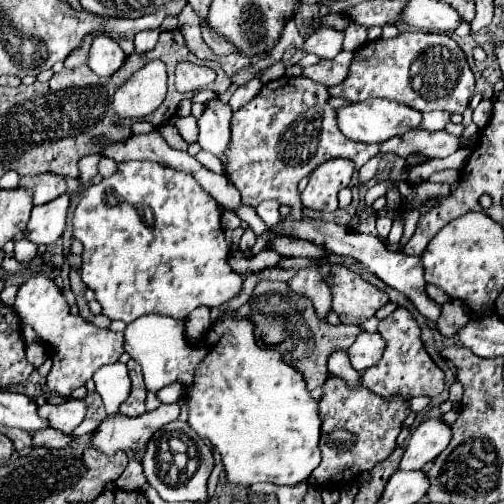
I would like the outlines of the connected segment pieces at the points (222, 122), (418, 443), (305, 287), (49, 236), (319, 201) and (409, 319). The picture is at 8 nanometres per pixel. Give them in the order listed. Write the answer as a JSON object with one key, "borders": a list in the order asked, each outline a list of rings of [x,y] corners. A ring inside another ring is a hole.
{"borders":[[[[209,100],[203,116],[197,120],[197,144],[217,158],[225,158],[231,144],[231,108],[221,100]]],[[[443,420],[421,422],[405,448],[405,454],[399,462],[399,470],[419,470],[447,448],[451,440],[451,428]]],[[[315,264],[315,266],[307,266],[307,268],[297,270],[295,276],[287,282],[287,286],[295,294],[309,298],[321,320],[327,318],[327,314],[331,312],[331,298],[333,296],[331,296],[331,290],[327,288],[327,284],[323,282],[323,264]]],[[[65,192],[47,204],[33,206],[31,220],[27,224],[27,238],[35,244],[55,244],[65,230],[69,204],[69,192]]],[[[331,158],[319,164],[311,176],[307,188],[301,192],[305,208],[333,212],[337,208],[337,192],[349,186],[355,172],[355,162],[349,158]]],[[[397,308],[393,314],[389,314],[385,320],[379,322],[379,334],[387,340],[387,350],[383,358],[369,370],[363,372],[363,384],[379,394],[379,396],[439,396],[443,392],[443,370],[431,360],[431,356],[425,350],[425,344],[421,340],[421,328],[413,314],[405,308]]]]}

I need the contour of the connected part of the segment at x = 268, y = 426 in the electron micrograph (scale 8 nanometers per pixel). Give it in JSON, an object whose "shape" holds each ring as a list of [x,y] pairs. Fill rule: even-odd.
{"shape":[[[227,310],[195,344],[185,336],[185,320],[161,314],[139,316],[125,328],[125,352],[143,368],[147,410],[159,406],[155,396],[157,390],[173,382],[183,384],[185,404],[189,408],[187,424],[199,434],[199,438],[209,440],[219,450],[227,480],[233,486],[253,486],[259,482],[273,482],[279,486],[297,484],[307,480],[311,470],[319,466],[319,402],[309,394],[303,374],[289,366],[277,348],[259,344],[255,338],[255,324],[245,318],[235,318],[235,310]]]}

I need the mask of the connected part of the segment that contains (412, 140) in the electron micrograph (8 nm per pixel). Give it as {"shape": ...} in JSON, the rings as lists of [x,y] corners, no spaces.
{"shape":[[[413,128],[411,132],[405,132],[403,136],[395,136],[391,140],[385,140],[383,144],[379,144],[381,152],[391,152],[401,158],[405,158],[407,154],[413,154],[413,152],[423,152],[429,158],[445,158],[445,156],[453,154],[459,146],[461,146],[459,138],[455,138],[443,130],[431,132],[425,128]]]}

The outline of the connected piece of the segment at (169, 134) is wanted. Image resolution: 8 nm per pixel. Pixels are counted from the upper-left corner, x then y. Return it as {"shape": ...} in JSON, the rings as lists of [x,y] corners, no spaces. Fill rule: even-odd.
{"shape":[[[170,124],[165,125],[165,127],[163,125],[161,126],[160,132],[172,148],[182,151],[187,150],[188,143],[180,136],[176,127]]]}

